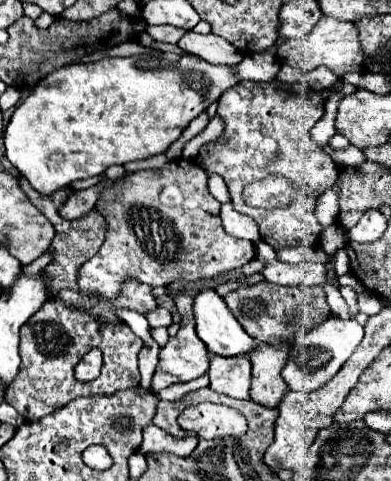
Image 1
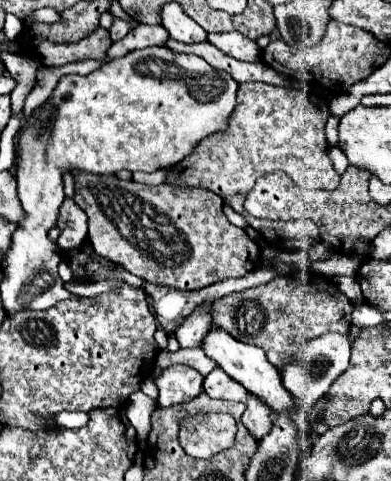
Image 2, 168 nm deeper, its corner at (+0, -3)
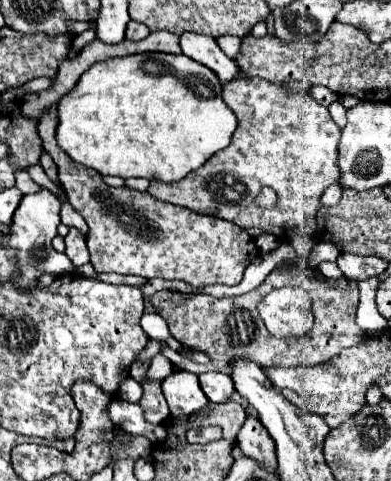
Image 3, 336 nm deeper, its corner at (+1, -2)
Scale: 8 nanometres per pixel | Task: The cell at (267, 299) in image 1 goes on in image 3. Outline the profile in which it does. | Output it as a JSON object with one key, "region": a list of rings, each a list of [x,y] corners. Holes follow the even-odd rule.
{"region":[[[309,267],[302,271],[296,268],[277,268],[257,289],[253,289],[245,295],[239,295],[239,297],[215,299],[211,295],[185,295],[185,293],[177,293],[177,291],[159,291],[159,293],[151,295],[149,301],[157,309],[157,315],[161,315],[167,321],[171,335],[179,343],[183,343],[183,347],[201,351],[201,353],[209,355],[213,361],[221,361],[225,365],[233,363],[237,357],[257,361],[257,365],[261,365],[261,367],[319,365],[319,363],[335,357],[341,349],[353,347],[353,345],[365,341],[365,337],[369,337],[369,333],[359,329],[355,323],[355,313],[357,313],[357,305],[359,305],[357,281],[347,279],[347,277],[341,277],[341,281],[331,281],[331,279],[325,279],[317,269]],[[281,287],[305,289],[305,293],[309,295],[311,313],[313,313],[311,335],[273,337],[265,329],[265,325],[257,313],[257,303],[261,301],[261,297],[265,297],[271,291],[277,291]]]}

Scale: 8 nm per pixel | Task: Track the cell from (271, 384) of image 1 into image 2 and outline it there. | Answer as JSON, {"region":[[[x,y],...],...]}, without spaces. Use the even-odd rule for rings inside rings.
{"region":[[[248,394],[242,422],[250,430],[250,434],[254,434],[254,438],[262,440],[262,436],[266,436],[270,432],[272,418],[274,418],[274,410],[270,410],[270,406],[266,406],[264,402],[258,402],[258,398],[254,398],[254,394]]]}

